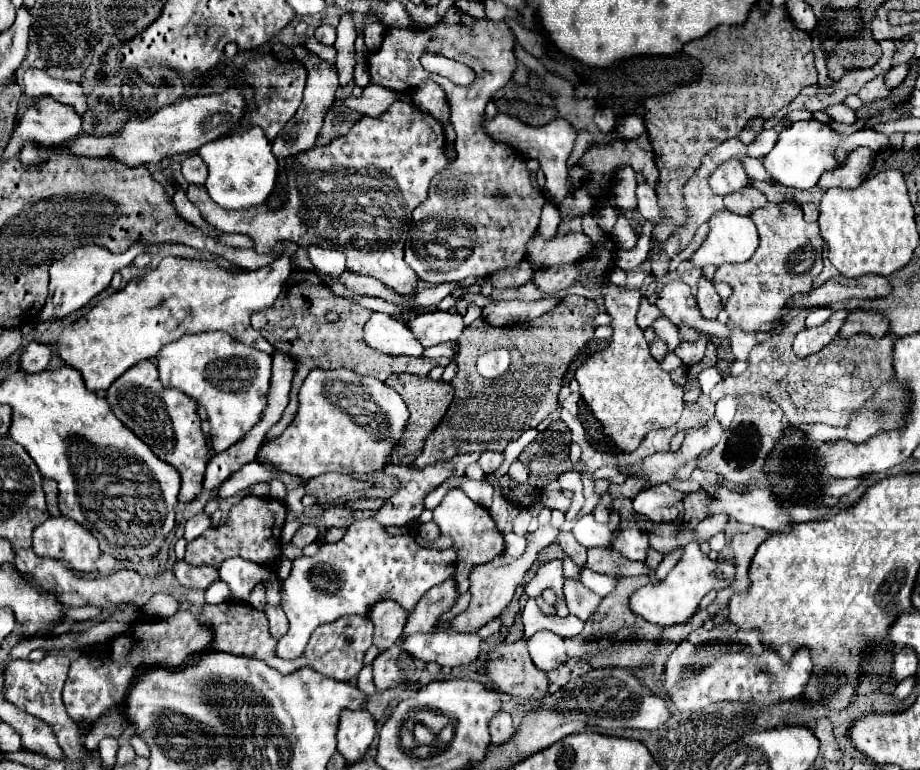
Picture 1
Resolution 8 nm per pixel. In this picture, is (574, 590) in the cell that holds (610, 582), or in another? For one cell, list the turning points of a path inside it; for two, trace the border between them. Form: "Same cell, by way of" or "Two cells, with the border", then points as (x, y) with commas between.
Two cells, with the border (578, 580), (580, 580), (580, 583), (582, 583), (584, 587), (591, 589), (594, 593), (597, 593), (601, 598)

